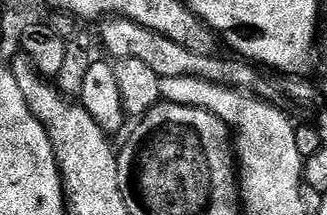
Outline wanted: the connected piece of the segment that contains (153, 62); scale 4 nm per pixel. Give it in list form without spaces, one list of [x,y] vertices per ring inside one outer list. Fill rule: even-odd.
[[[107,19],[102,22],[103,25],[103,45],[112,53],[110,56],[115,59],[124,57],[136,57],[143,63],[153,67],[157,75],[162,79],[164,77],[204,77],[206,81],[212,81],[218,85],[228,85],[231,89],[240,91],[250,91],[255,95],[267,95],[271,85],[258,73],[252,62],[246,59],[234,59],[235,61],[222,61],[222,56],[202,57],[193,55],[177,43],[170,41],[165,35],[157,31],[149,31],[132,21],[122,19]],[[256,69],[256,70],[255,70]]]

